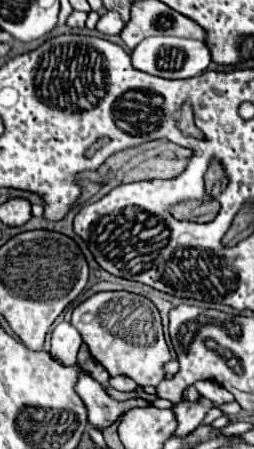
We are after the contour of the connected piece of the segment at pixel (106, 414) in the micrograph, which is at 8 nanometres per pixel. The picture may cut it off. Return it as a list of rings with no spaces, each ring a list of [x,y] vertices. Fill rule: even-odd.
[[[75,363],[77,367],[77,383],[75,383],[75,391],[77,395],[81,395],[81,401],[87,407],[89,413],[89,423],[97,429],[105,429],[109,427],[121,413],[133,409],[133,407],[147,407],[149,401],[147,399],[127,399],[127,401],[113,401],[105,389],[101,387],[99,381],[95,381],[87,371],[83,371],[83,367],[79,363]]]

